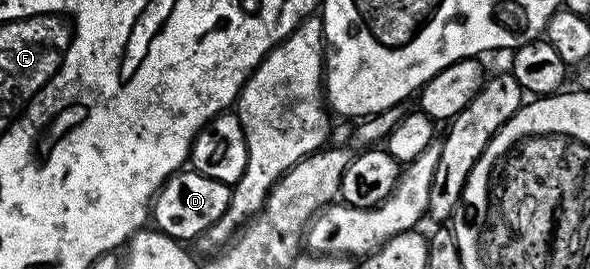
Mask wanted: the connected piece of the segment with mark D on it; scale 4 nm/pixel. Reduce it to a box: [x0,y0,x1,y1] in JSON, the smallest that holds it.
[150,170,232,242]

